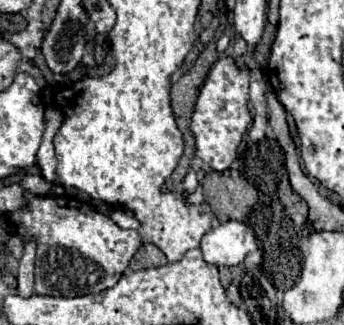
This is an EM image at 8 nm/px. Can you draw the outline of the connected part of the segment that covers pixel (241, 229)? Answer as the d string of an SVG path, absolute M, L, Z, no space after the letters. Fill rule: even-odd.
M226 221L210 229L202 241L200 251L210 265L240 265L244 257L256 249L254 231L240 221Z

